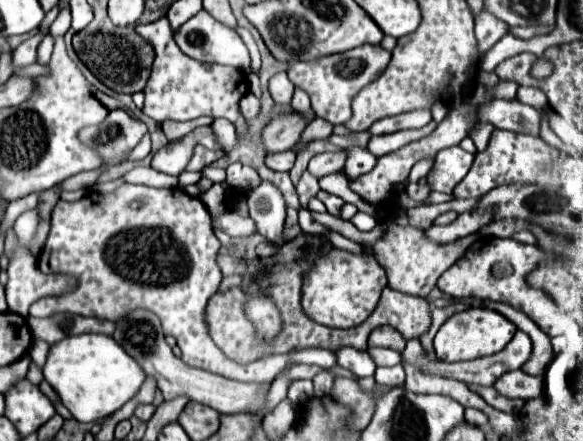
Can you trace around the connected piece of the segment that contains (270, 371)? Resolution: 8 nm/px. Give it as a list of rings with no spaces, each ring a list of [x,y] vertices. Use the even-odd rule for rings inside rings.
[[[123,184],[109,196],[89,192],[77,202],[59,200],[51,214],[51,232],[45,250],[39,256],[39,268],[43,272],[77,276],[79,286],[77,290],[61,296],[67,304],[61,304],[55,296],[47,296],[37,300],[29,314],[51,316],[53,312],[69,312],[115,322],[123,318],[117,304],[129,304],[129,312],[133,308],[147,308],[161,318],[163,332],[177,340],[185,364],[193,364],[197,368],[201,366],[241,382],[271,382],[289,364],[317,364],[321,368],[333,368],[337,364],[337,356],[333,350],[325,348],[269,354],[253,364],[241,366],[233,364],[233,360],[229,360],[213,344],[213,340],[209,340],[203,312],[221,282],[221,270],[215,262],[219,246],[221,244],[213,234],[211,216],[205,204],[187,196],[181,188],[163,190]],[[129,200],[139,200],[141,206],[131,210]]]

